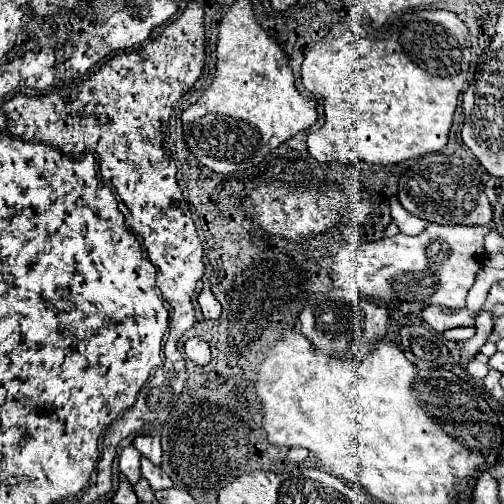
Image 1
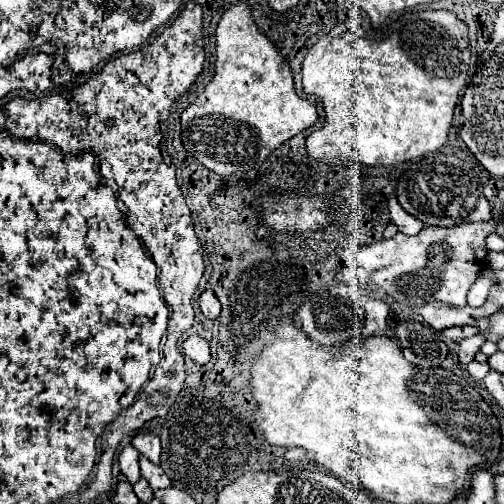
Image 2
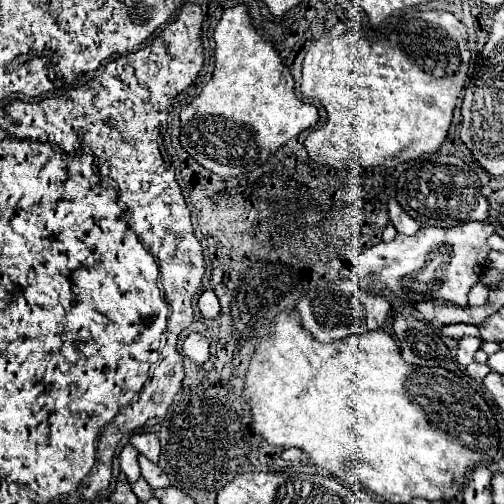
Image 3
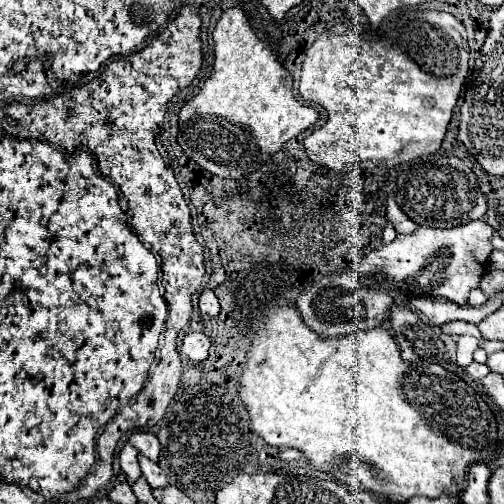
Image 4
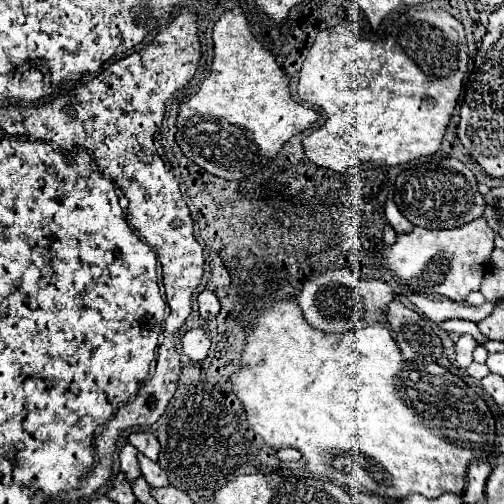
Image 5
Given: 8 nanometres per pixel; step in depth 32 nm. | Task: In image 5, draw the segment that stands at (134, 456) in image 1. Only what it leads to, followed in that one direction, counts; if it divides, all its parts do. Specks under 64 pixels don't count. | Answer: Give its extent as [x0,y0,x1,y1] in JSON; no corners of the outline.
[120,444,140,484]

